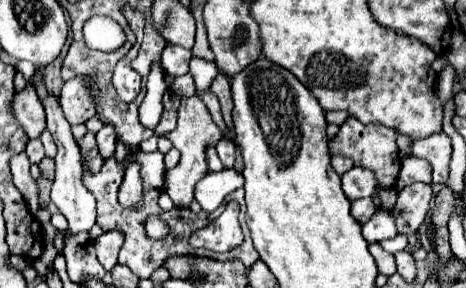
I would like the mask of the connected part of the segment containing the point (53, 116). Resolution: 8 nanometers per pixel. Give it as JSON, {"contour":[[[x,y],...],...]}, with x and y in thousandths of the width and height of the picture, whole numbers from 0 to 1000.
{"contour":[[[101,326],[92,347],[97,396],[101,396],[101,451],[109,458],[118,500],[122,500],[122,542],[118,542],[118,625],[114,625],[114,660],[109,660],[109,694],[127,722],[127,736],[144,757],[148,771],[148,806],[191,806],[204,778],[204,688],[195,667],[178,646],[178,583],[174,583],[174,535],[170,507],[152,465],[152,438],[135,403],[135,382],[127,368],[127,340],[118,326]]]}

